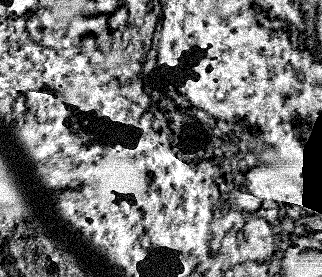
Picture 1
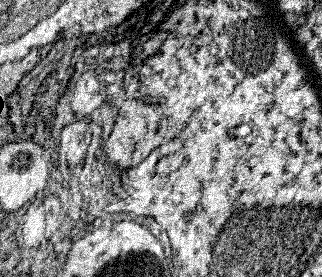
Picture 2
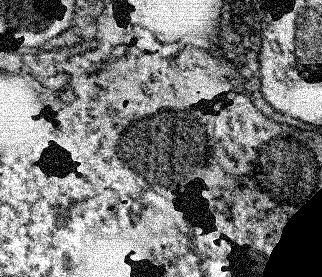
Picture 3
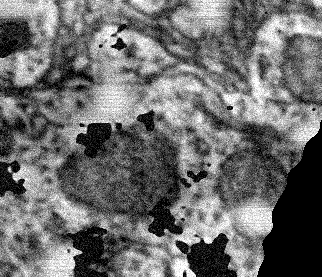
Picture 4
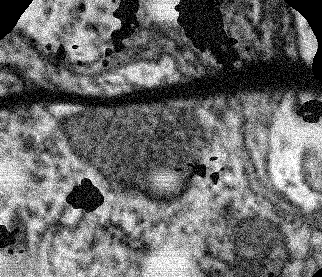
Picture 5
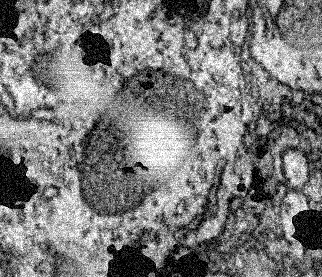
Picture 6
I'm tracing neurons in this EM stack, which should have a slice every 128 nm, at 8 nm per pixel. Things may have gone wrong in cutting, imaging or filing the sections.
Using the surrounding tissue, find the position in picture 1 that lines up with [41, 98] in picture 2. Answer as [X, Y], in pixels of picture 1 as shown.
[245, 187]

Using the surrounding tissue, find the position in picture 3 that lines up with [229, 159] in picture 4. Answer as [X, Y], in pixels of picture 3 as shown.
[264, 141]

